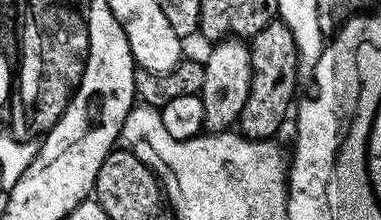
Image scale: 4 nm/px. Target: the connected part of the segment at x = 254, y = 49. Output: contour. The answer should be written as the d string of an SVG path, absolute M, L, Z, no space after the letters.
M274 18L248 41L251 54L251 88L247 94L247 104L239 121L239 131L248 140L272 140L278 134L285 115L290 115L291 101L298 95L297 47L291 30L280 18Z

